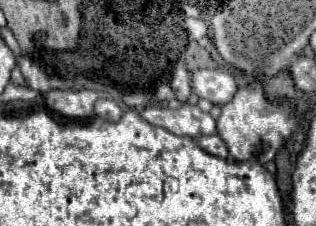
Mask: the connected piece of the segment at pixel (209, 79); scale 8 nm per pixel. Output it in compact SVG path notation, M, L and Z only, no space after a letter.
M196 69L190 73L192 93L214 105L224 105L236 93L236 79L224 69Z

